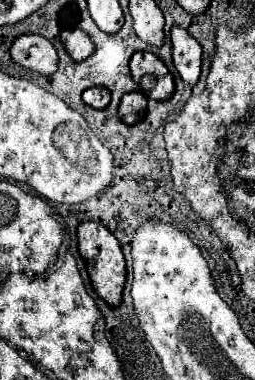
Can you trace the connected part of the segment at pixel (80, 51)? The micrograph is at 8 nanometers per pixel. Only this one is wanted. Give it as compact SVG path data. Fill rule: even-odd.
M81 29L63 31L63 33L59 35L59 39L61 39L61 43L65 45L67 53L73 57L73 61L83 61L83 59L87 59L87 57L93 53L93 49L95 49L95 45L93 45L93 41L89 39L89 35L87 35L85 31L81 31Z

